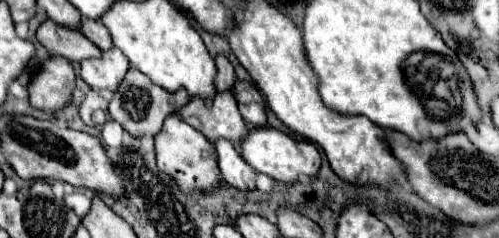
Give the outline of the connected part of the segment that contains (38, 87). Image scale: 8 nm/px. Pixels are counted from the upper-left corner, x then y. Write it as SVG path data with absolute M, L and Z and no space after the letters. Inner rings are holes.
M49 54L41 68L31 76L27 90L33 108L51 112L65 108L75 90L75 70L71 62L63 56Z

